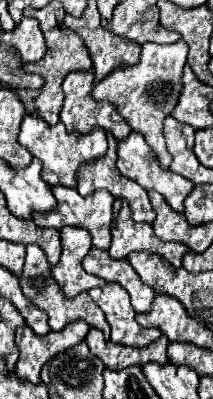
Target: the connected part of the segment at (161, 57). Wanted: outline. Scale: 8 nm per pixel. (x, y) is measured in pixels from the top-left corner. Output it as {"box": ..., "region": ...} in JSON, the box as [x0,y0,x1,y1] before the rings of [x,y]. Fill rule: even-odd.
{"box":[93,40,187,168],"region":[[[183,40],[175,44],[143,44],[141,60],[135,66],[123,66],[111,72],[103,82],[99,82],[93,88],[93,100],[107,100],[111,102],[117,112],[127,120],[127,124],[143,134],[145,142],[155,152],[159,164],[163,168],[169,168],[171,154],[165,148],[163,138],[163,120],[171,116],[181,90],[181,78],[183,78],[183,66],[187,60],[187,44]]]}

